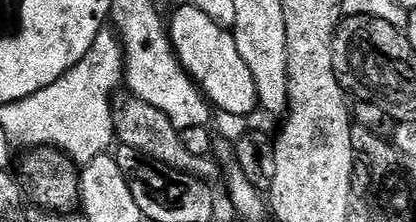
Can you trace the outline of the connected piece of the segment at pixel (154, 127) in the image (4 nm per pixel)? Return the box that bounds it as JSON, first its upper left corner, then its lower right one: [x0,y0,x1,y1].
[111,90,221,182]

